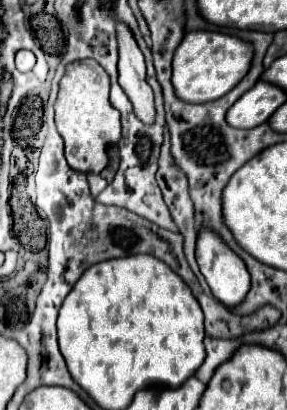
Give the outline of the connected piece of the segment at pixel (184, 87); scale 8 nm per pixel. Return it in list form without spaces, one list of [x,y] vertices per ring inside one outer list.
[[[191,30],[185,34],[173,58],[173,86],[181,100],[191,104],[211,102],[225,96],[241,78],[249,72],[253,60],[253,44],[245,42],[237,36],[211,32],[211,30]]]

